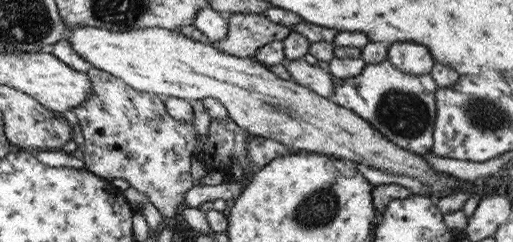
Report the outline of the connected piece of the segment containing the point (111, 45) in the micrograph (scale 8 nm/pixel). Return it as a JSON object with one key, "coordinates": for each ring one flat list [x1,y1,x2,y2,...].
{"coordinates":[[72,26,70,29,72,35,66,40,70,41,72,48,84,60,93,64,93,68,108,71,116,78,123,79,131,87,135,87,136,90,153,92,163,98,184,98,189,101,217,98,225,105,230,119,256,137,275,139,290,148,298,148,299,152,328,155,334,159,365,164,389,173,408,175,414,180,420,180,424,186,434,187,436,190,440,188,446,191,452,188,456,192,458,186,465,183,454,179,449,174,432,170,426,159,422,159,422,156,417,153,396,146,355,111,333,103,331,99,316,94,308,87,300,86,300,83,278,78,267,66,251,57,240,58,237,55,228,54,212,45,194,41,182,33,168,29,141,28,126,32,110,31,94,26]]}

